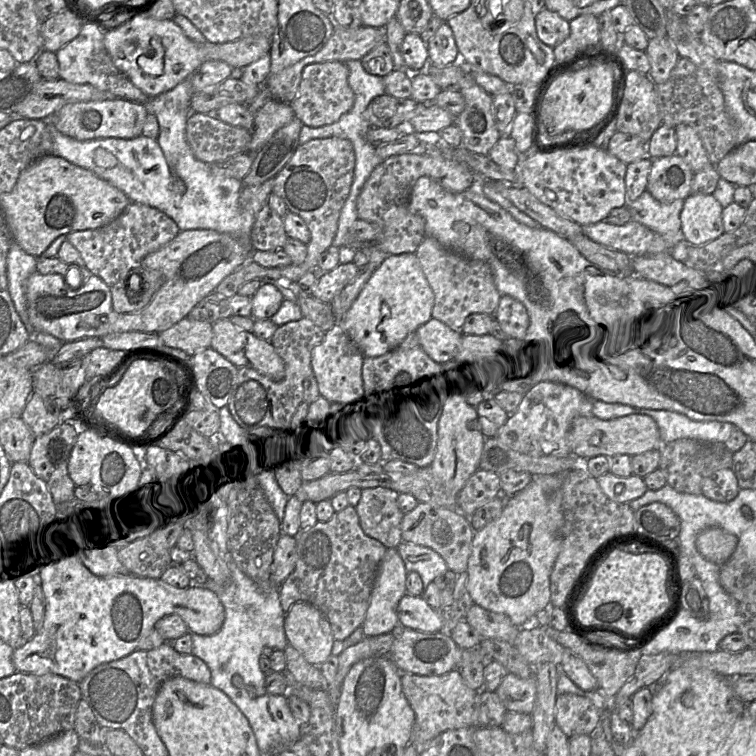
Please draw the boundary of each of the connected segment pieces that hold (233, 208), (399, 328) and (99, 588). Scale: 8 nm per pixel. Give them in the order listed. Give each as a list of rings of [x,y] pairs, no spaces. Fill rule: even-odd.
[[[191,76],[171,90],[148,100],[145,104],[159,123],[157,139],[140,135],[131,139],[99,138],[77,140],[58,131],[48,123],[53,153],[77,166],[86,168],[121,190],[131,202],[154,207],[172,218],[180,231],[210,229],[227,233],[242,241],[253,252],[250,234],[255,218],[272,193],[273,178],[257,188],[243,188],[242,180],[220,173],[214,165],[198,160],[186,141],[186,122],[193,96]],[[171,175],[179,176],[186,185],[183,194],[172,189]]]
[[[415,253],[388,256],[370,277],[341,326],[365,357],[382,356],[396,349],[409,333],[432,318],[434,294]]]
[[[55,530],[45,545],[39,568],[34,572],[38,575],[45,596],[45,613],[42,626],[34,636],[14,648],[12,661],[17,672],[57,674],[80,683],[97,666],[119,660],[135,651],[139,642],[150,634],[155,623],[165,615],[179,615],[188,632],[198,635],[216,633],[225,617],[225,609],[219,597],[207,588],[189,585],[179,589],[160,579],[129,572],[104,577],[94,575],[68,541]]]

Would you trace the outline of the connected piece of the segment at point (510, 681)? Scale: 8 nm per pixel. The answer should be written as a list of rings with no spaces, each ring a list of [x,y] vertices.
[[[534,670],[534,675],[528,678],[521,678],[515,674],[508,673],[495,692],[507,711],[531,714],[534,708],[536,690],[537,684]]]

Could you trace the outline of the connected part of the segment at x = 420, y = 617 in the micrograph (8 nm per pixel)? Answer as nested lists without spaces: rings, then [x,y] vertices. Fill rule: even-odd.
[[[405,594],[399,601],[397,613],[399,618],[399,626],[404,628],[426,633],[439,632],[445,628],[444,609],[437,610],[430,607],[422,596],[411,596]]]

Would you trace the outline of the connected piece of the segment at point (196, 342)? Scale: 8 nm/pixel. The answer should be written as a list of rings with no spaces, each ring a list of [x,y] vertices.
[[[185,317],[159,336],[164,346],[177,348],[192,357],[210,347],[212,333],[212,323]]]

